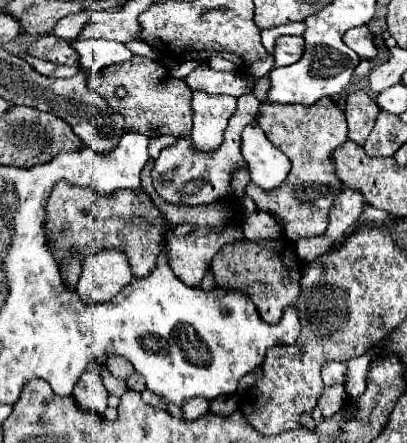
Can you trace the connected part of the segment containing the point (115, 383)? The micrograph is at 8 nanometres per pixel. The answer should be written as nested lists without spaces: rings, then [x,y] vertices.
[[[99,364],[99,368],[101,368],[103,384],[105,384],[105,388],[109,390],[109,394],[121,396],[121,394],[125,394],[125,392],[127,392],[127,384],[125,384],[125,380],[121,380],[121,378],[113,376],[113,374],[107,370],[107,366],[105,366],[105,364]]]

